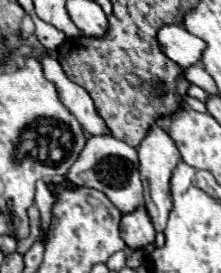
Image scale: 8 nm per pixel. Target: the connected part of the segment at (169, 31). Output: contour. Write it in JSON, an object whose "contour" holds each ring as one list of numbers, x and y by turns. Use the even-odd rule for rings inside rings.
{"contour":[[174,24,162,26,158,30,158,44,162,52,182,68,196,64,204,50,204,42,200,38,188,34,184,26,174,26]]}

